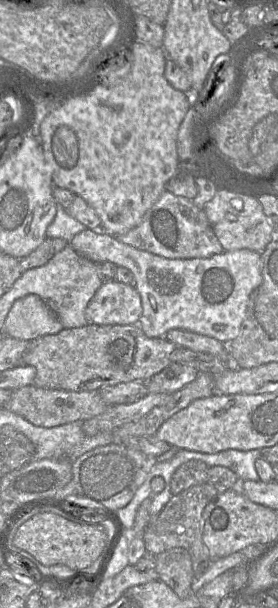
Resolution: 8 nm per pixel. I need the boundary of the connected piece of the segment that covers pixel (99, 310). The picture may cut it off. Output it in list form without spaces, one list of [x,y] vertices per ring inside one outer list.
[[[117,280],[103,282],[85,310],[88,322],[96,325],[136,325],[141,314],[136,288]]]

